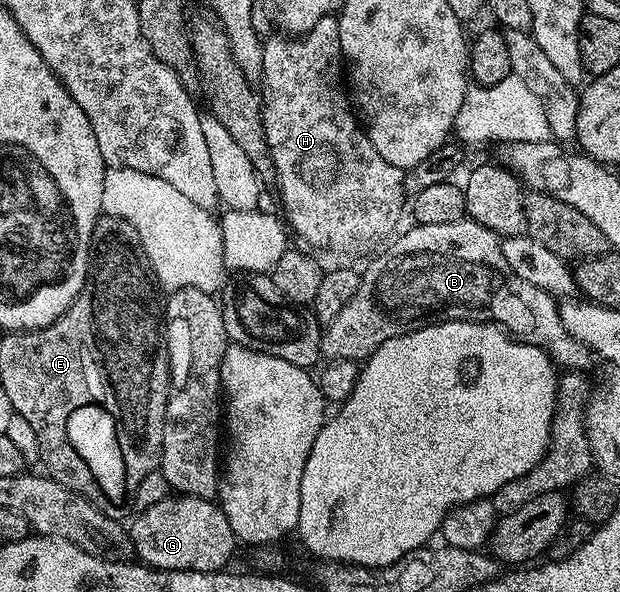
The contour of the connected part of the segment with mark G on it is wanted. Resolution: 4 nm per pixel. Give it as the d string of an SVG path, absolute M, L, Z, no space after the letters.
M179 494L169 495L168 498L163 499L162 502L158 502L157 505L150 506L148 508L141 509L136 515L138 515L133 524L129 527L129 537L133 548L133 551L137 552L137 559L144 563L147 567L156 569L157 571L188 571L188 572L218 572L223 571L229 564L227 564L234 552L234 546L237 547L238 541L230 529L229 519L226 518L225 512L221 510L219 503L212 500L200 499L197 496L182 496Z

